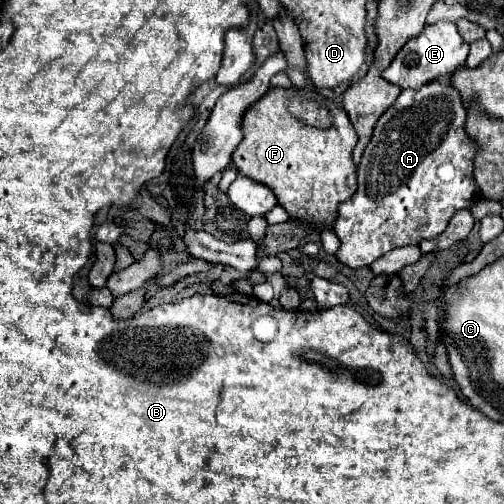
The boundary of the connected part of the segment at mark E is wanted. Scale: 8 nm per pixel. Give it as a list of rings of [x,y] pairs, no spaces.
[[[441,20],[435,24],[427,24],[419,36],[409,38],[381,76],[391,84],[397,84],[399,88],[417,90],[427,82],[451,76],[457,68],[465,64],[467,54],[469,54],[469,44],[461,38],[461,34],[457,32],[457,26],[453,22]]]

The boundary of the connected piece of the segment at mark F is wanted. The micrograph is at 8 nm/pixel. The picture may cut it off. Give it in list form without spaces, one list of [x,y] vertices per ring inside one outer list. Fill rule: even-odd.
[[[273,88],[245,110],[241,128],[243,142],[233,152],[233,166],[237,166],[241,174],[269,186],[289,216],[307,218],[307,222],[317,222],[321,228],[333,226],[339,202],[351,198],[357,188],[357,168],[351,160],[357,134],[345,110],[335,100],[319,94],[315,88]]]

